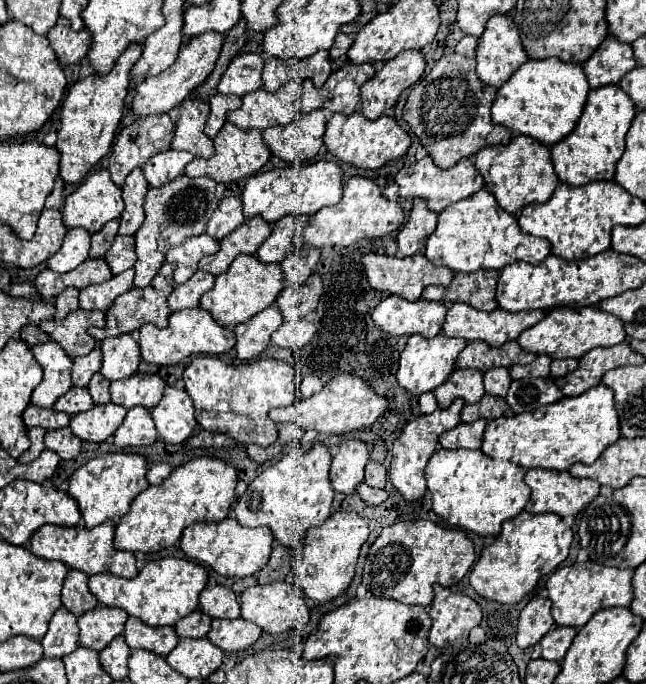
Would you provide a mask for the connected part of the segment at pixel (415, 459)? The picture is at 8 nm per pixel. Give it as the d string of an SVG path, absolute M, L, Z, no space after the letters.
M455 399L451 403L451 407L447 407L447 409L437 409L431 415L421 415L417 419L413 419L403 427L401 435L395 439L395 443L393 443L393 459L391 459L391 467L389 467L389 481L403 495L405 501L417 501L417 499L421 499L425 495L425 491L427 491L425 477L423 477L425 465L431 459L431 455L435 453L435 449L437 449L439 435L453 429L453 427L457 427L461 423L459 413L461 413L463 405L465 403L461 399Z

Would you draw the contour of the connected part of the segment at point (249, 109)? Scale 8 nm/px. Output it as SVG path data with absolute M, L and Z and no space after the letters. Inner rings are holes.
M287 81L279 91L269 93L265 89L247 93L243 105L237 111L227 113L227 121L243 129L267 129L275 125L287 125L301 111L301 81Z

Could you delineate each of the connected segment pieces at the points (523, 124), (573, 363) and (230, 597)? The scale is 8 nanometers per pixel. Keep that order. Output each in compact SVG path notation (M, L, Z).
M559 59L523 63L511 79L499 89L491 107L491 121L507 127L513 135L527 135L543 145L555 145L565 139L577 125L589 93L589 83L581 65L563 63Z
M555 359L555 361L551 361L551 375L563 377L569 371L573 371L575 367L577 367L577 359Z
M223 585L205 587L199 595L199 609L211 619L237 619L241 613L237 595Z

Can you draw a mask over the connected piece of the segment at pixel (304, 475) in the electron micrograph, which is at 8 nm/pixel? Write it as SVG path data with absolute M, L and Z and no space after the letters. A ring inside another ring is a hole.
M323 443L291 449L281 461L273 463L259 477L255 477L247 491L235 501L235 517L243 527L267 527L277 543L297 551L309 527L323 525L331 515L333 489L329 483L331 455Z

